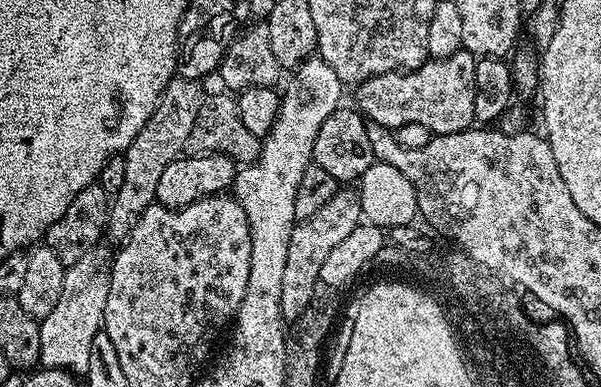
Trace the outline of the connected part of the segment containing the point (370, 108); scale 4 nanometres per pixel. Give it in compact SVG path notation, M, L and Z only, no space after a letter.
M460 50L444 60L428 59L412 72L386 72L370 76L358 85L354 103L372 125L394 130L403 124L420 124L437 136L464 132L476 123L473 90L477 78L477 57Z

